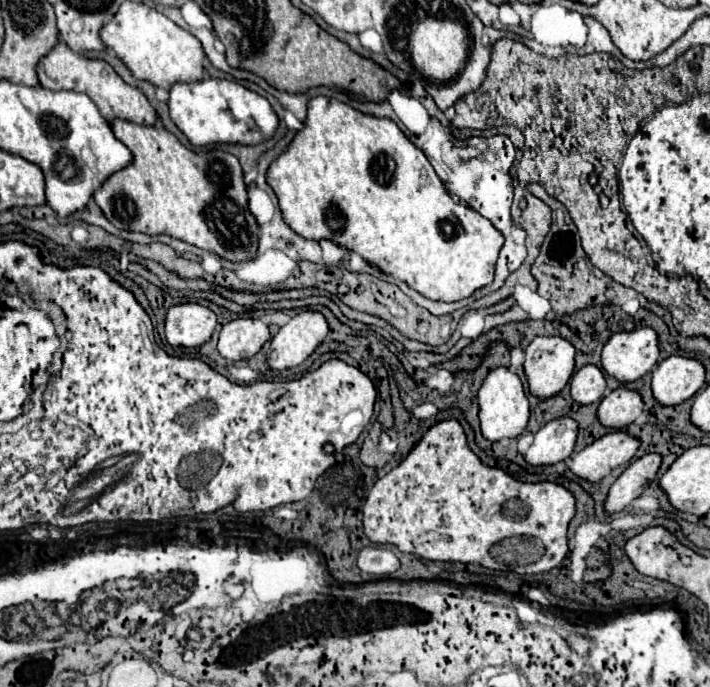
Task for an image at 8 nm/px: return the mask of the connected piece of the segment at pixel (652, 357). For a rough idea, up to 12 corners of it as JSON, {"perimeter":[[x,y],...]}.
{"perimeter":[[654,328],[614,332],[602,368],[620,382],[648,374],[660,356]]}

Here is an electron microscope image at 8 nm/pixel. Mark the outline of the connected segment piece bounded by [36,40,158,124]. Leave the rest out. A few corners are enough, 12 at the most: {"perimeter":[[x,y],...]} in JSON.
{"perimeter":[[62,40],[38,62],[40,86],[88,94],[106,120],[154,124],[140,88]]}

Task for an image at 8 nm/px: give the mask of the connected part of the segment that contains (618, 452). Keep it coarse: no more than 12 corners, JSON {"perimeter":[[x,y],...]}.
{"perimeter":[[626,430],[594,440],[568,468],[598,482],[634,458],[640,440]]}

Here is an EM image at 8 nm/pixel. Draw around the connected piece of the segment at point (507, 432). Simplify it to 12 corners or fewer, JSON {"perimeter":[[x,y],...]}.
{"perimeter":[[500,366],[478,392],[480,428],[496,442],[526,430],[520,376]]}

